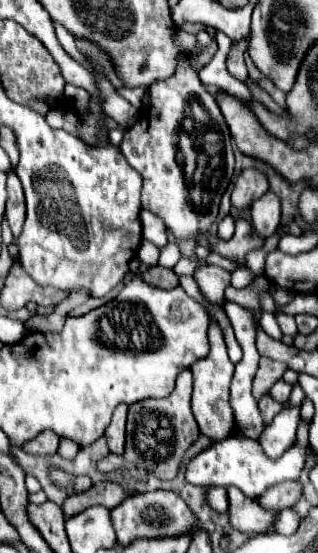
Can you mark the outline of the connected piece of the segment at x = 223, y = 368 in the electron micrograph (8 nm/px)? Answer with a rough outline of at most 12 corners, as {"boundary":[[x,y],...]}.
{"boundary":[[214,319],[210,353],[190,367],[192,413],[202,435],[234,431],[234,363]]}

